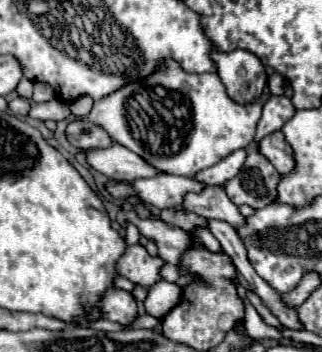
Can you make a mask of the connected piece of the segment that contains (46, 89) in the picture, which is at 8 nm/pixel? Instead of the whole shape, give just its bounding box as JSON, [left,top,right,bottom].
[33,83,57,101]

